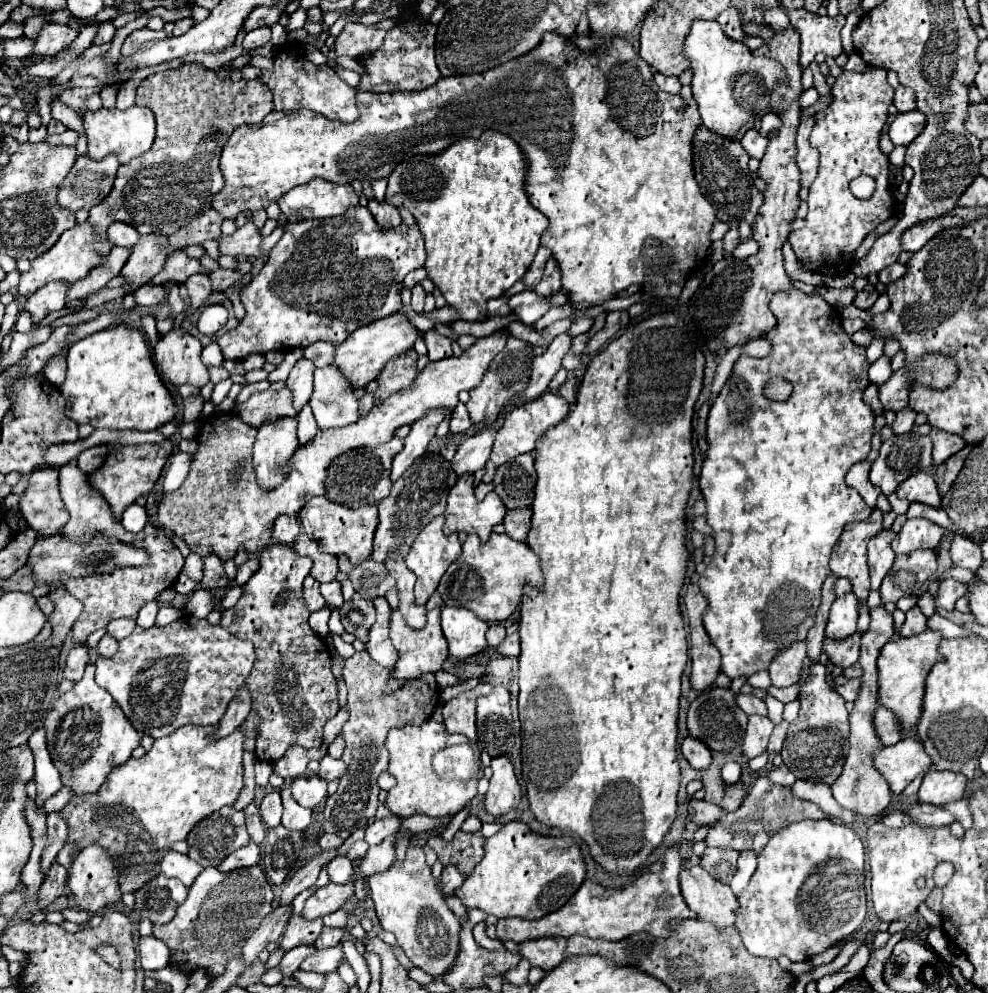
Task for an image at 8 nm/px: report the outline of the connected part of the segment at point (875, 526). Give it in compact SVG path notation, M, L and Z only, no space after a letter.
M873 508L871 516L863 522L849 522L831 554L831 572L837 578L845 576L853 584L859 602L869 594L869 568L867 568L867 542L883 530L883 512Z

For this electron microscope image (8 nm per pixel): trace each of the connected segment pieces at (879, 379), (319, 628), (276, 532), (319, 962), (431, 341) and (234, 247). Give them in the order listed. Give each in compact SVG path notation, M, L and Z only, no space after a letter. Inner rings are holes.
M881 356L875 364L869 366L869 382L871 382L871 384L881 386L881 384L885 384L885 382L889 380L889 376L891 376L889 362L891 362L891 360L889 360L887 356Z
M325 606L325 608L319 610L317 614L311 614L311 616L309 616L309 626L311 626L321 638L325 638L325 636L329 634L329 628L327 628L329 614L331 614L331 610Z
M281 514L273 526L273 538L279 544L291 544L301 532L301 524L297 514Z
M341 946L335 948L325 948L325 950L315 950L311 956L307 956L301 964L301 970L311 970L311 972L321 972L329 974L337 968L337 964L343 958Z
M429 330L423 334L423 340L427 344L427 356L429 360L443 360L443 358L449 358L453 352L451 352L451 340L435 330Z
M247 218L245 224L235 230L235 234L219 238L219 252L257 260L261 256L261 244L263 244L261 230L253 224L251 218Z

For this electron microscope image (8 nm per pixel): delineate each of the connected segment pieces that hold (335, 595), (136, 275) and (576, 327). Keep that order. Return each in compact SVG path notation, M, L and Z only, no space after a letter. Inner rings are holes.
M337 580L333 582L327 582L327 584L321 584L321 594L323 598L327 600L327 604L339 608L343 604L343 596L341 596L341 584Z
M143 236L141 246L137 246L137 250L131 250L127 264L123 266L121 274L127 278L125 286L129 286L129 290L137 290L139 286L143 286L143 282L149 282L157 272L163 270L169 254L167 236Z
M581 318L581 320L575 320L569 328L569 334L571 336L579 336L579 334L585 334L589 328L593 326L593 320L591 318Z

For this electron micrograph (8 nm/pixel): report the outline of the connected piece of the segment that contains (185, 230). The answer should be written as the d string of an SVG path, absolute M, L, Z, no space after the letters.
M211 208L209 212L201 214L201 218L193 220L193 224L183 226L181 232L171 234L169 242L173 242L173 246L177 246L177 250L183 250L185 246L201 244L209 238L219 238L217 234L221 232L221 224L223 224L223 216L215 208Z

